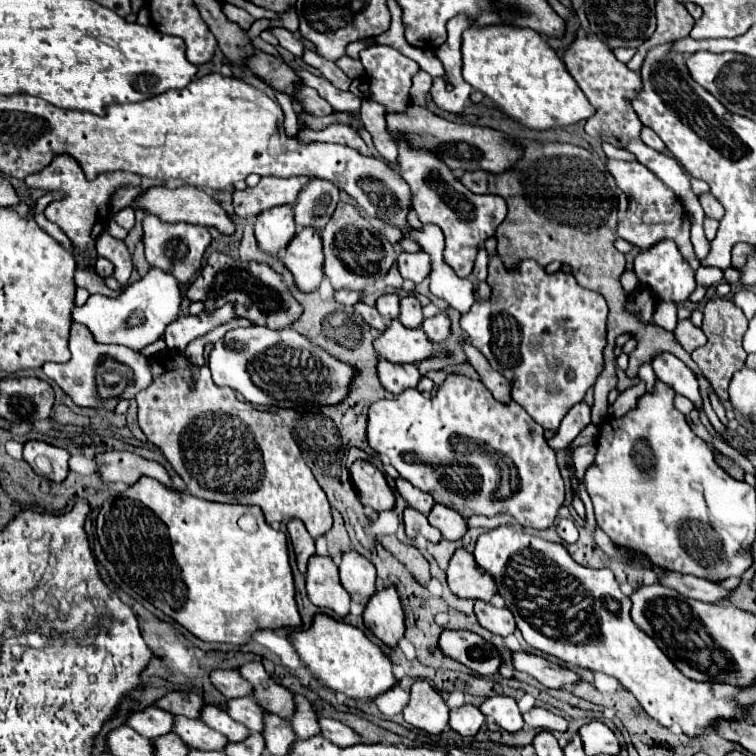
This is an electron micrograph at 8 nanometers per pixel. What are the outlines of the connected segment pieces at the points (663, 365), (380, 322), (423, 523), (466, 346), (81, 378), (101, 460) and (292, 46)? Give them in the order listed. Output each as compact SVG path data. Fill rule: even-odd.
M659 353L651 361L651 367L657 379L673 387L679 395L689 397L695 403L695 407L701 407L701 393L699 393L697 379L681 359L677 359L673 353Z
M357 303L357 305L353 305L353 311L355 311L357 315L361 315L363 321L369 323L371 327L375 327L377 331L383 331L385 325L387 325L387 321L377 313L375 307L369 307L369 305L365 305L365 303Z
M407 507L403 511L403 523L405 523L405 533L407 537L417 537L417 535L423 535L427 541L431 543L437 543L441 539L441 533L429 525L427 517L423 513L419 513L417 509L411 509Z
M467 337L461 339L461 347L463 347L465 355L467 355L467 361L469 361L469 363L473 365L473 369L479 373L481 381L483 381L485 387L493 393L493 397L495 397L497 401L505 401L505 403L507 403L507 401L511 399L511 397L509 397L509 381L505 381L505 377L501 377L501 373L497 373L497 371L491 369L489 361L485 361L483 353L477 351L477 349L467 341Z
M73 321L71 325L71 337L69 337L69 349L71 349L71 359L67 363L45 363L43 365L43 371L47 377L51 377L71 399L73 403L77 405L83 405L83 407L103 407L107 411L113 411L113 407L117 405L119 399L131 399L135 397L141 389L145 389L149 383L151 383L151 373L147 369L147 357L141 355L141 353L135 353L131 351L129 347L123 347L123 345L103 345L103 343L97 343L93 333ZM105 359L115 359L117 363L125 365L129 371L131 371L131 379L127 383L117 383L113 387L107 387L109 391L107 393L101 393L99 391L99 375L97 375L97 367L101 361Z
M131 451L99 453L95 455L95 463L97 463L97 473L103 483L123 481L127 485L133 485L141 475L147 475L161 481L167 487L173 487L167 471L157 461L143 459L141 455L131 453Z
M269 27L267 29L271 35L275 35L277 37L277 41L279 41L279 45L281 47L285 47L287 51L291 51L293 55L297 55L297 57L301 57L301 53L303 53L303 45L295 39L295 35L293 33L289 33L287 29L283 29L283 27Z

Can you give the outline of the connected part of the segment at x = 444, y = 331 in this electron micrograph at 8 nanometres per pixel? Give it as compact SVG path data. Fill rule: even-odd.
M437 313L435 317L425 319L423 325L421 325L421 329L425 331L425 335L429 337L429 341L433 345L439 345L449 335L449 317L445 313Z

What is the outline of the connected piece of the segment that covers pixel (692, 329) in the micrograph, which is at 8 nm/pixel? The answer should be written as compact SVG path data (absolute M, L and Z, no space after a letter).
M681 319L679 323L677 323L677 327L675 327L675 337L677 337L677 341L685 347L685 351L693 351L693 349L697 349L697 347L703 347L705 343L707 343L707 337L705 337L705 333L699 329L699 327L695 327L693 323L691 323L691 319Z

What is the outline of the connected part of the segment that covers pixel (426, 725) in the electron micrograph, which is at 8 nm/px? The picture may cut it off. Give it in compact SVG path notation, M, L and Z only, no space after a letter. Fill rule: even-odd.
M417 679L411 687L411 699L403 709L403 717L409 725L437 735L449 725L449 707L429 681Z

